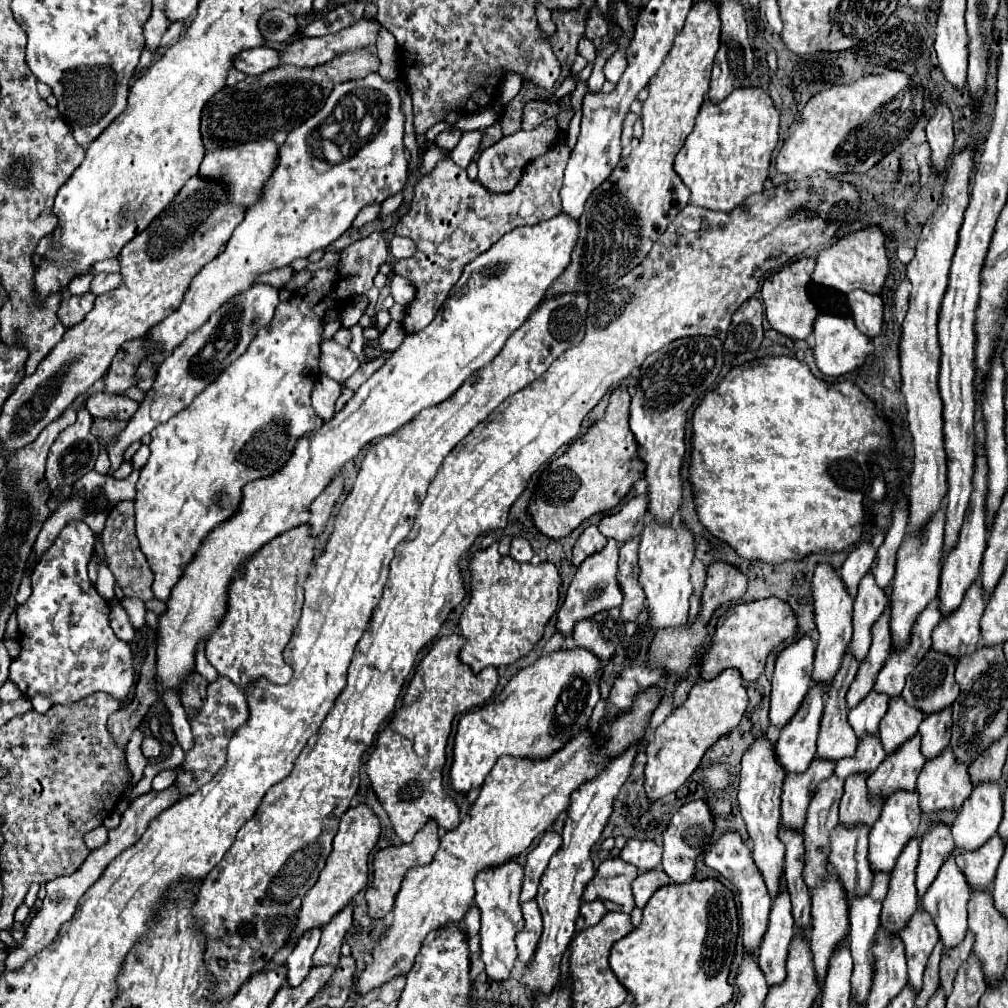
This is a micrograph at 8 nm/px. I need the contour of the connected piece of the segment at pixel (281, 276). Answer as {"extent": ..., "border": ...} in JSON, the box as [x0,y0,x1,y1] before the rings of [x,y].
{"extent":[256,266,293,289],"border":[[[289,266],[275,269],[271,272],[261,274],[256,278],[256,282],[273,285],[277,289],[281,289],[283,285],[293,277],[293,269]]]}

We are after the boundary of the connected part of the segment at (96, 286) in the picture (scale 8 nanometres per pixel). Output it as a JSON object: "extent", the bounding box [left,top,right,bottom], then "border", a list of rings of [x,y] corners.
{"extent":[91,273,121,295],"border":[[[95,273],[93,275],[93,281],[91,281],[91,293],[95,295],[103,295],[107,291],[113,291],[117,289],[121,283],[121,275],[115,273],[115,275],[107,275],[107,273]]]}

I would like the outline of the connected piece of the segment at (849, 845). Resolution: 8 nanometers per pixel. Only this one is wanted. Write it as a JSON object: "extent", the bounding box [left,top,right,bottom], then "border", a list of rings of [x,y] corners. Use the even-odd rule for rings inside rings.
{"extent":[829,823,873,897],"border":[[[841,823],[835,827],[835,831],[831,831],[831,855],[829,861],[835,865],[835,871],[847,891],[847,897],[859,897],[865,895],[871,889],[871,881],[873,881],[873,873],[871,867],[867,863],[867,827],[843,827]]]}

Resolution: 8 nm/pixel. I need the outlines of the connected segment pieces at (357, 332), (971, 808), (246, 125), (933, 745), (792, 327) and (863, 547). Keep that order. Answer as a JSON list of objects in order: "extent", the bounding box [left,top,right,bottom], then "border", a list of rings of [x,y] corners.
[{"extent":[349,325,373,367],"border":[[[354,325],[350,328],[350,332],[352,334],[352,340],[349,344],[349,350],[357,355],[360,367],[364,366],[369,360],[373,359],[373,357],[367,357],[363,351],[363,347],[365,347],[365,339],[363,337],[363,329],[358,325]]]},{"extent":[951,783,1003,851],"border":[[[977,783],[951,827],[955,845],[963,851],[979,849],[997,833],[1001,817],[1003,799],[997,783]]]},{"extent":[201,49,379,153],"border":[[[357,49],[343,55],[333,57],[331,61],[319,67],[287,67],[279,65],[271,71],[265,71],[257,77],[245,77],[233,87],[221,89],[215,97],[207,101],[201,115],[201,131],[203,131],[203,147],[207,153],[215,149],[239,147],[239,143],[251,143],[259,139],[269,139],[273,143],[283,145],[289,131],[305,123],[311,115],[315,115],[329,97],[329,91],[337,83],[345,83],[351,79],[363,79],[369,73],[377,71],[379,57],[373,49]]]},{"extent":[921,707,951,759],"border":[[[951,707],[935,713],[935,715],[925,715],[921,727],[921,753],[927,759],[937,757],[951,739]]]},{"extent":[761,257,817,339],"border":[[[801,257],[793,263],[789,263],[787,267],[775,271],[773,275],[769,275],[763,281],[761,297],[763,297],[763,305],[765,305],[765,317],[767,317],[769,325],[785,337],[805,339],[813,331],[813,323],[815,323],[815,317],[817,317],[817,307],[811,303],[811,299],[807,295],[807,283],[811,281],[813,269],[815,269],[815,259]]]},{"extent":[841,533,883,595],"border":[[[877,533],[869,541],[861,541],[845,559],[845,563],[841,567],[841,577],[851,595],[857,593],[857,585],[859,585],[861,577],[871,569],[871,563],[875,559],[875,553],[881,543],[883,543],[883,533]]]}]

